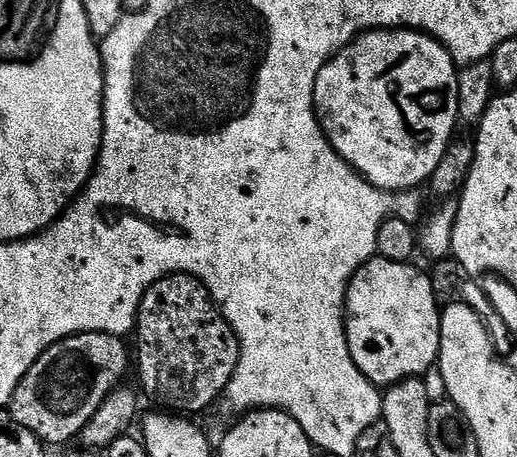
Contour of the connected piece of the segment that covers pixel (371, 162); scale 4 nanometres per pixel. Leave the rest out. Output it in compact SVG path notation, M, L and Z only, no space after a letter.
M412 29L366 31L364 35L359 35L352 43L348 43L339 54L329 59L327 65L323 65L323 69L315 81L315 103L318 112L323 113L326 120L329 118L337 126L337 132L332 132L331 135L333 147L377 187L390 193L403 193L407 187L417 187L420 183L422 185L428 184L429 178L435 173L435 169L439 169L439 161L443 161L443 153L447 153L450 143L455 138L453 130L456 129L457 125L459 126L458 115L460 113L459 64L445 44L434 39L431 35L426 35L423 31Z

